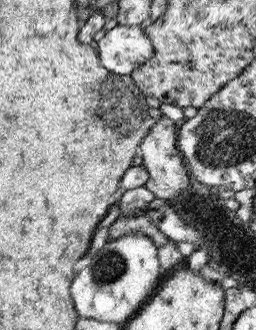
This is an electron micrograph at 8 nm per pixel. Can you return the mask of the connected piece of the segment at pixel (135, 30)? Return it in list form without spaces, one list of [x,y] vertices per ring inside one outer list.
[[[119,24],[99,41],[102,63],[122,77],[131,76],[136,69],[154,56],[154,43],[142,25]]]

